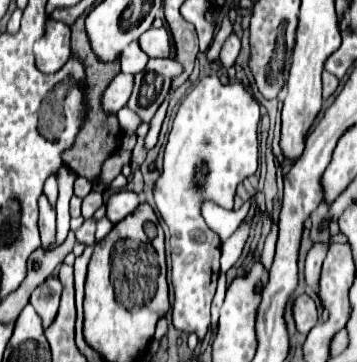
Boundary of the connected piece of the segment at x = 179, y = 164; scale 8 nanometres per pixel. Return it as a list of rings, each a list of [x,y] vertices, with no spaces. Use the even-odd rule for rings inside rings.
[[[209,75],[209,77],[203,77],[195,89],[183,99],[177,115],[175,115],[175,121],[173,121],[173,129],[169,133],[169,141],[167,141],[167,147],[165,147],[165,157],[163,157],[163,171],[159,175],[159,179],[155,181],[153,185],[153,197],[155,197],[155,207],[161,215],[161,219],[165,221],[165,225],[169,227],[169,233],[171,233],[171,281],[173,281],[173,325],[183,331],[183,333],[195,333],[199,341],[203,341],[205,333],[209,331],[209,325],[211,325],[211,303],[213,303],[213,295],[215,295],[215,287],[217,287],[217,269],[215,269],[215,259],[219,257],[219,247],[221,247],[221,239],[215,231],[211,231],[205,223],[205,219],[201,217],[201,205],[205,199],[213,199],[215,205],[223,207],[223,209],[233,209],[233,197],[235,197],[235,189],[237,185],[245,179],[245,177],[251,177],[255,171],[257,171],[257,147],[259,147],[259,139],[257,139],[257,125],[259,125],[259,103],[257,99],[239,83],[227,83],[227,85],[221,85],[219,77],[217,75]]]

